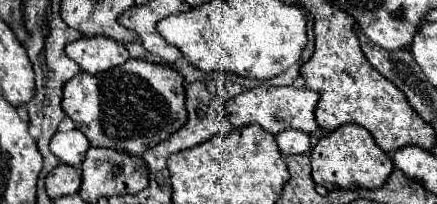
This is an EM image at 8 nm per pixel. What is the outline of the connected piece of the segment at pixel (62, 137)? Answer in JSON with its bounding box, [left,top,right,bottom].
[49,129,89,167]

